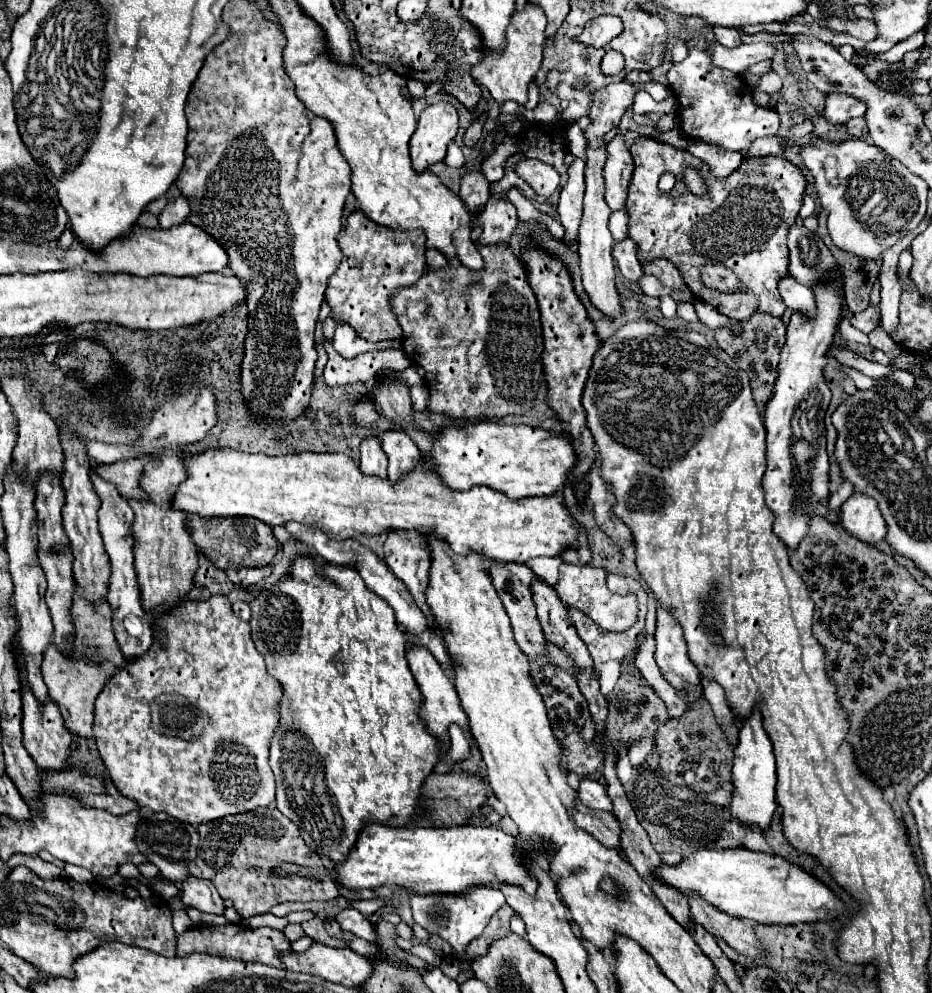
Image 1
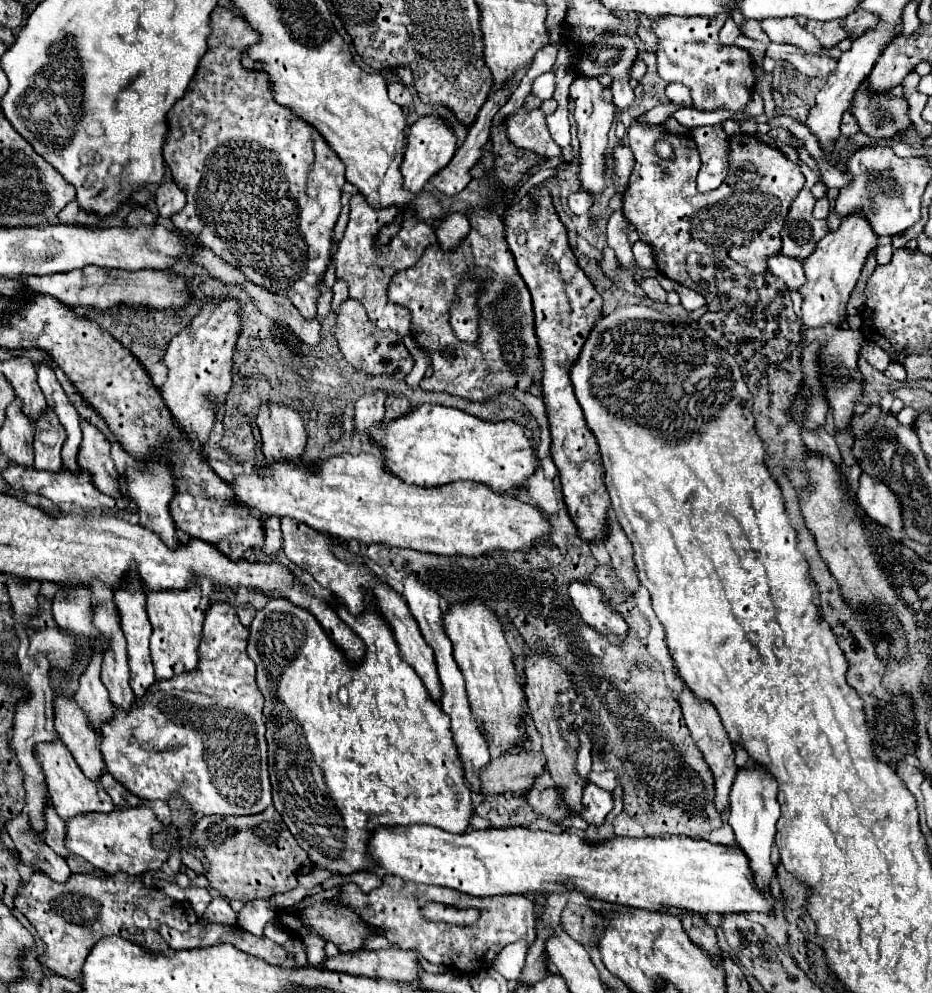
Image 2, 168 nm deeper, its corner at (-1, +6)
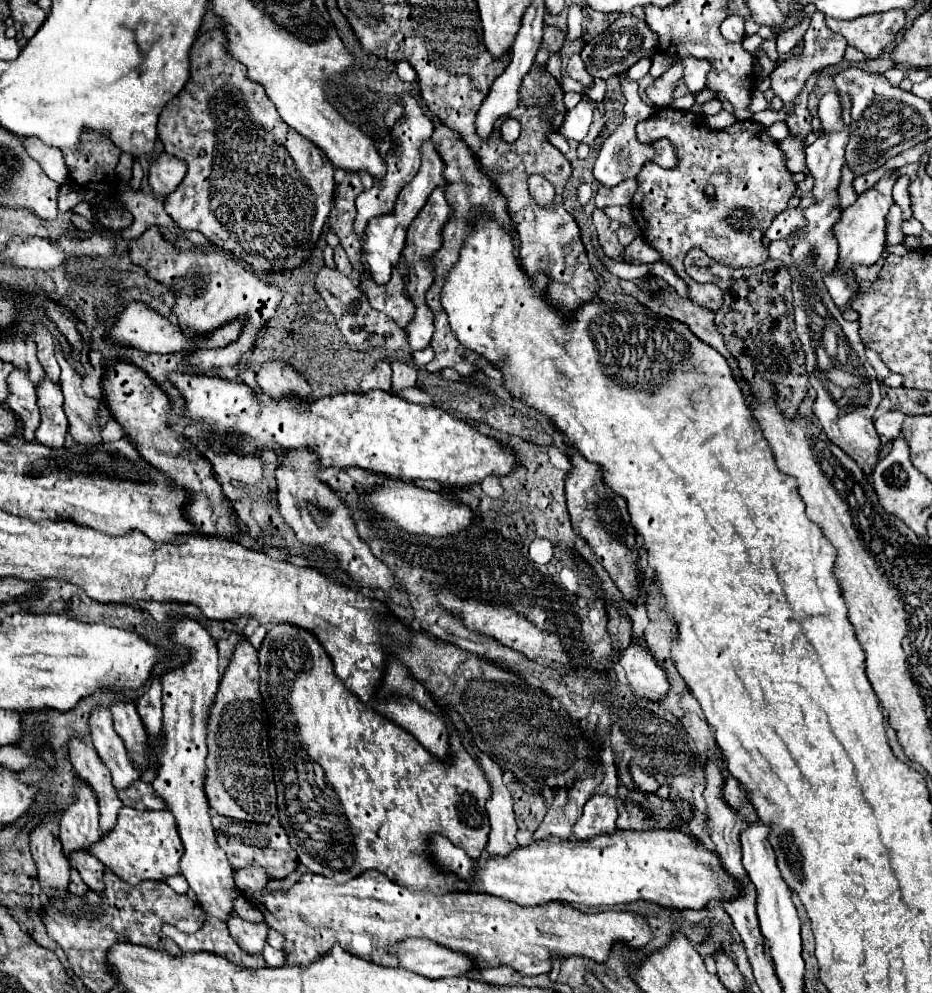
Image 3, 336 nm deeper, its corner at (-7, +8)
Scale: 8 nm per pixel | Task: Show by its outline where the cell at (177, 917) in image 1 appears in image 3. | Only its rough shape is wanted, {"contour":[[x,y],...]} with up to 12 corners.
{"contour":[[265,944],[263,957],[267,967],[282,967],[284,953]]}

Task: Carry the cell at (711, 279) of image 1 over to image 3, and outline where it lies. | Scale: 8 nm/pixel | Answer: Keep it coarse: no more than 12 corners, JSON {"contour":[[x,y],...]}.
{"contour":[[691,249],[723,289],[715,325],[761,401],[795,417],[809,387],[791,275],[731,269]]}

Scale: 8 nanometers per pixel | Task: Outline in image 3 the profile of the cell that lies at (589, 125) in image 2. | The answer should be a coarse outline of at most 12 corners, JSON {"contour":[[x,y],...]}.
{"contour":[[573,53],[567,63],[567,75],[583,87],[593,83],[581,55]]}

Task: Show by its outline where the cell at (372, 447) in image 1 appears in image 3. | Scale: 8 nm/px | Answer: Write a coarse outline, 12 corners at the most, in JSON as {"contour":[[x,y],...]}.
{"contour":[[379,361],[363,377],[361,391],[391,387],[391,365]]}

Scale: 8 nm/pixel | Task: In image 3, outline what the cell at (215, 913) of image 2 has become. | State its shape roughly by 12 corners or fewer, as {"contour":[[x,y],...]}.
{"contour":[[239,915],[227,921],[229,933],[247,955],[263,953],[265,923],[249,923]]}

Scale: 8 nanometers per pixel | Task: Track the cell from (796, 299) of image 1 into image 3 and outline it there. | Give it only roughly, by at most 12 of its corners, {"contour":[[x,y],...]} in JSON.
{"contour":[[785,239],[771,241],[769,257],[791,265],[791,247]]}

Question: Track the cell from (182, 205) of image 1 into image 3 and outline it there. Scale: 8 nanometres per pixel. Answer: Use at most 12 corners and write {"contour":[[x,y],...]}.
{"contour":[[161,153],[149,167],[149,185],[157,197],[177,189],[185,161]]}

